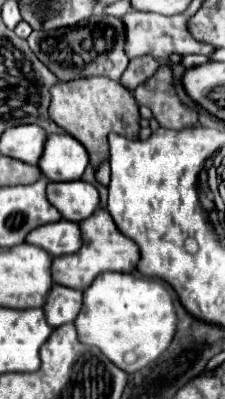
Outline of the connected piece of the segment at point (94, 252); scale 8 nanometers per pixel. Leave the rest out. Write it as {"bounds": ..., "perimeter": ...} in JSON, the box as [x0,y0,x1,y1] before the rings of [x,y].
{"bounds":[52,208,140,290],"perimeter":[[[98,208],[88,220],[82,220],[80,232],[84,240],[80,250],[52,260],[52,280],[56,280],[56,284],[62,284],[74,290],[84,290],[102,272],[108,272],[108,270],[110,272],[134,272],[136,270],[136,264],[140,260],[138,246],[114,226],[114,220],[106,210]]]}

